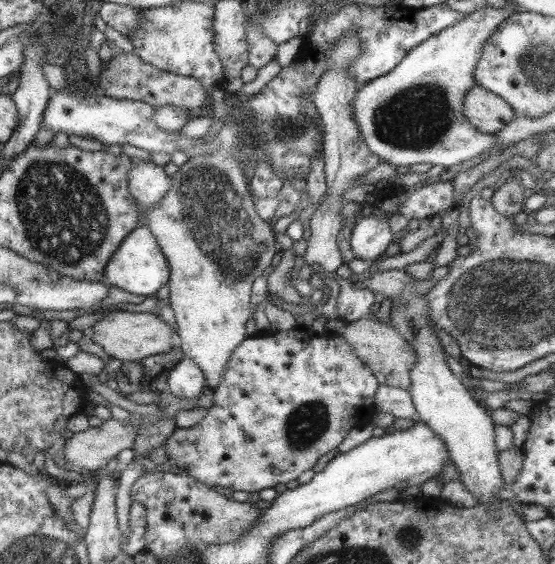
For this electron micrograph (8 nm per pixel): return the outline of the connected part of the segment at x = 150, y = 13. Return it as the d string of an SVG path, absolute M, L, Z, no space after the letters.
M175 2L164 8L149 8L148 10L140 10L141 19L131 35L130 41L133 45L133 54L139 56L141 61L173 74L197 78L205 90L205 104L203 108L212 108L211 95L209 91L211 86L217 83L222 86L223 69L221 69L221 61L217 57L215 51L215 43L213 43L213 13L214 8L207 4L199 2Z

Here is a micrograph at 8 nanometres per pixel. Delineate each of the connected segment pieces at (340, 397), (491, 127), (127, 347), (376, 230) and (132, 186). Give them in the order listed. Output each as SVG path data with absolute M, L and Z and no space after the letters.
M292 328L287 331L273 332L273 336L265 338L252 338L247 336L234 350L230 356L230 362L225 363L221 382L213 390L213 404L205 409L203 418L189 426L189 428L175 428L167 436L164 446L166 447L166 460L171 460L179 470L178 473L190 476L203 483L205 486L220 486L232 491L247 493L258 492L266 488L274 488L276 484L285 484L289 480L295 480L301 472L313 468L316 460L326 452L333 450L345 438L351 428L357 428L368 424L376 414L373 406L373 396L378 387L377 379L373 373L361 362L360 358L353 353L348 343L338 335L328 335L317 337L312 332Z
M471 87L463 97L463 112L467 122L481 134L501 130L515 117L514 110L496 94L481 87Z
M109 311L87 329L91 330L91 342L101 346L107 356L119 361L140 361L151 355L164 354L172 348L174 341L173 328L151 312Z
M367 216L359 219L351 231L351 252L355 261L375 262L392 243L387 219Z
M131 160L131 167L127 171L127 184L129 194L144 211L161 201L169 190L171 177L165 174L163 166L150 160Z

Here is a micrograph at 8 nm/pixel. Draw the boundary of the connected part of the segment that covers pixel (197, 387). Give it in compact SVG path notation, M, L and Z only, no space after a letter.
M183 356L173 370L169 371L166 386L175 398L197 399L204 386L203 373L193 361Z

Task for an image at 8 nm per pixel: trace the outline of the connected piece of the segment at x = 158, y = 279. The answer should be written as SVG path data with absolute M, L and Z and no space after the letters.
M145 226L137 227L129 232L119 244L115 253L111 254L105 264L103 277L117 288L129 294L149 297L168 282L169 268L165 256L160 253L156 241Z

